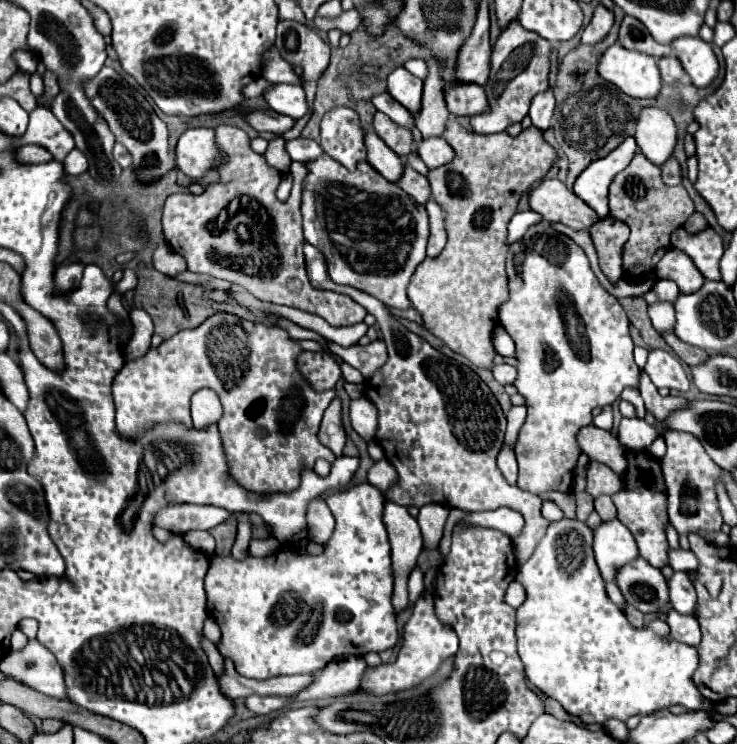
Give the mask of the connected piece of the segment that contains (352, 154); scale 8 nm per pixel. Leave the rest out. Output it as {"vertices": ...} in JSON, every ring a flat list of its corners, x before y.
{"vertices":[[340,106,326,112,322,118,320,136,322,150,346,168,354,168,358,160,366,158,366,146,362,144,364,130,358,124,358,114,350,108]]}

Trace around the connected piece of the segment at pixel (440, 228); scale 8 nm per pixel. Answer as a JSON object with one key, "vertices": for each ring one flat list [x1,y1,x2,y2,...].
{"vertices":[[430,198,424,206,430,216,430,240,428,240,428,256,434,258,444,250,446,244,446,230,444,230,444,220,442,220,442,210,440,206]]}

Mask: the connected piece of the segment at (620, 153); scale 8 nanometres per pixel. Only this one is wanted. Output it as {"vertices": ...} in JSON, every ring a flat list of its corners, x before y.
{"vertices":[[626,138,616,150,592,162,576,178,572,190,596,212,598,220,604,220,608,216,606,196,612,176,616,176,616,172,626,168,626,162,630,162,630,156,634,156,636,150,638,146,634,144,634,138]]}

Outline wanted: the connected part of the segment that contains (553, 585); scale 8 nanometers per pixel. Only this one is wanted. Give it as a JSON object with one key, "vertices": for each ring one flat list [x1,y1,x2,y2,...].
{"vertices":[[568,518,552,522,534,554,520,566,516,580,526,588,526,600,516,612,518,654,526,678,546,696,558,700,566,712,578,716,586,724,604,724,610,718,626,722,636,714,648,716,674,704,694,712,708,710,710,702,692,682,698,664,696,650,672,640,670,628,666,628,664,620,656,618,642,628,634,628,626,620,624,612,606,596,604,580,592,552,592,530,584,522]]}

